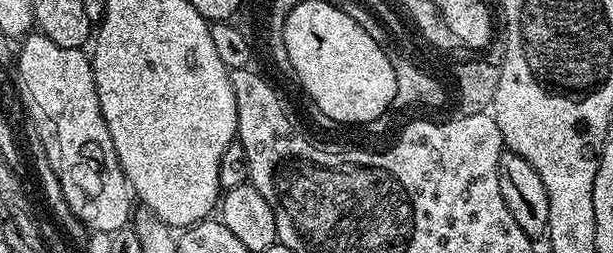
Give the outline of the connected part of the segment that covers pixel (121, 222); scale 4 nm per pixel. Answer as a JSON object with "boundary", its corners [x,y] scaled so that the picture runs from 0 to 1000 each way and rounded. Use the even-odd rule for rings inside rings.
{"boundary":[[[52,123],[36,150],[33,186],[28,194],[28,241],[31,225],[31,368],[44,395],[42,443],[47,451],[49,474],[57,474],[60,522],[69,557],[67,605],[77,617],[75,648],[96,700],[100,755],[104,763],[106,798],[113,810],[114,834],[124,854],[124,866],[139,889],[148,921],[191,921],[196,905],[209,901],[210,877],[217,858],[217,822],[214,826],[214,794],[217,810],[217,767],[214,727],[209,723],[206,692],[201,684],[197,644],[191,628],[191,597],[184,581],[184,549],[178,534],[178,502],[171,486],[171,470],[165,455],[165,407],[158,391],[158,344],[152,312],[152,281],[148,277],[147,221],[135,194],[114,194],[113,186],[93,186],[93,170],[86,170],[86,154],[80,154],[72,130]]]}

